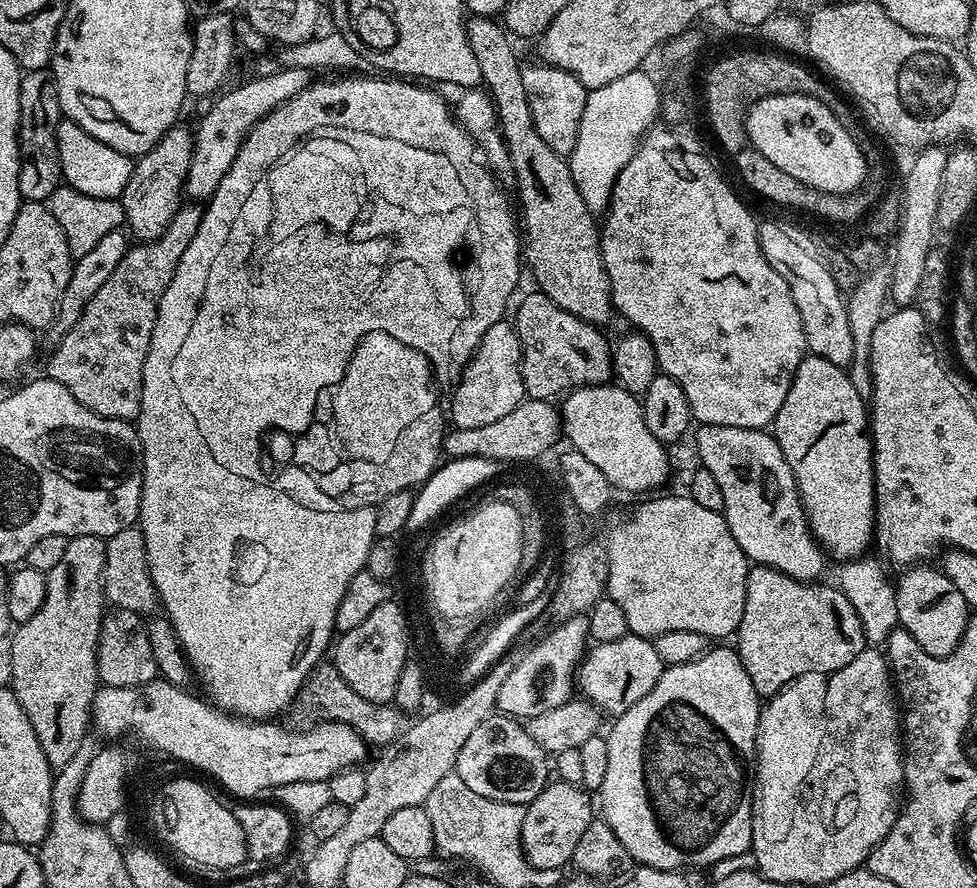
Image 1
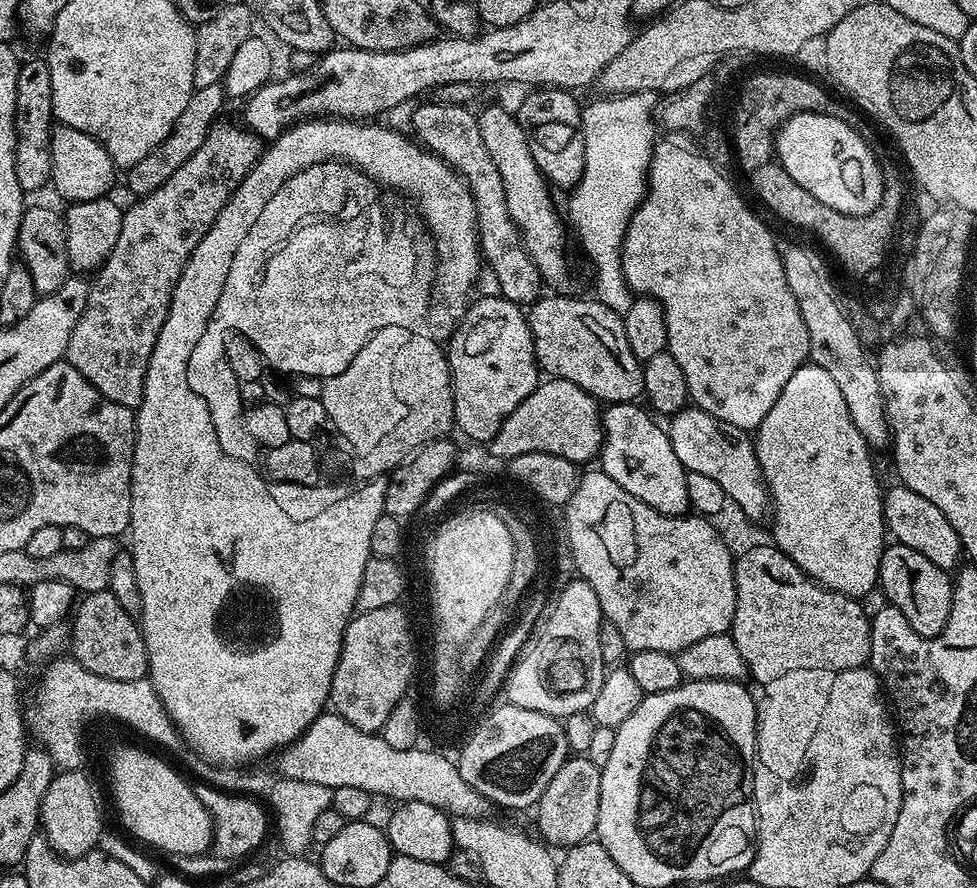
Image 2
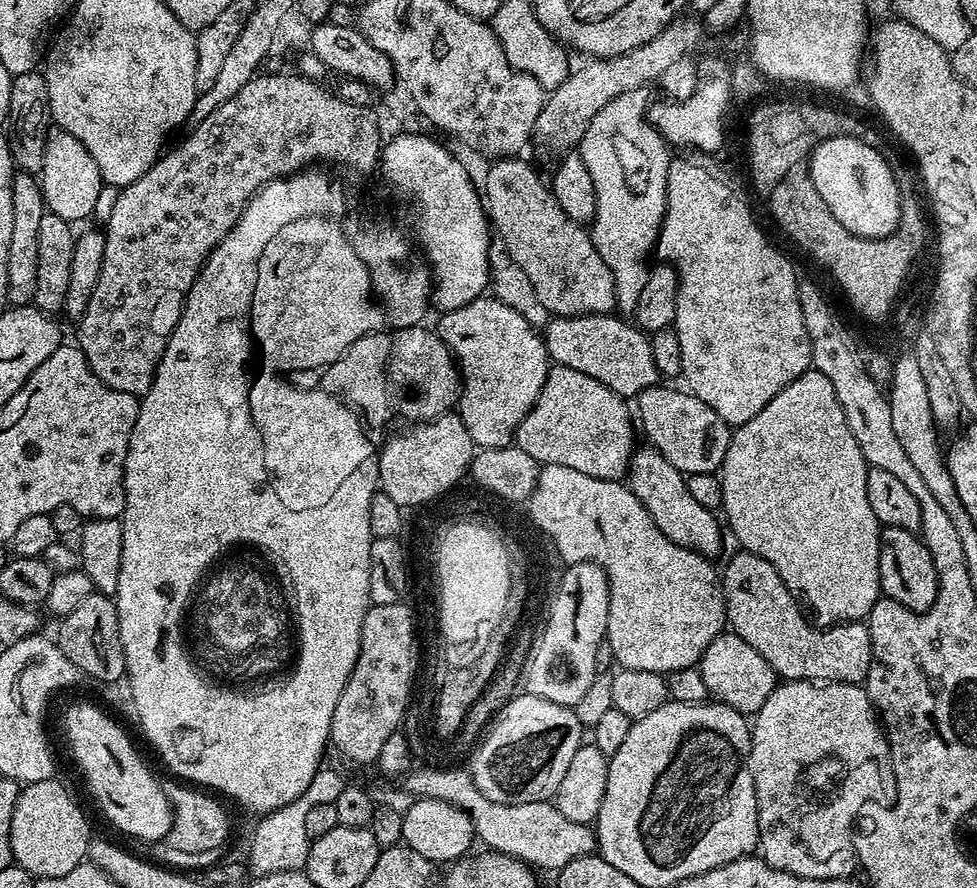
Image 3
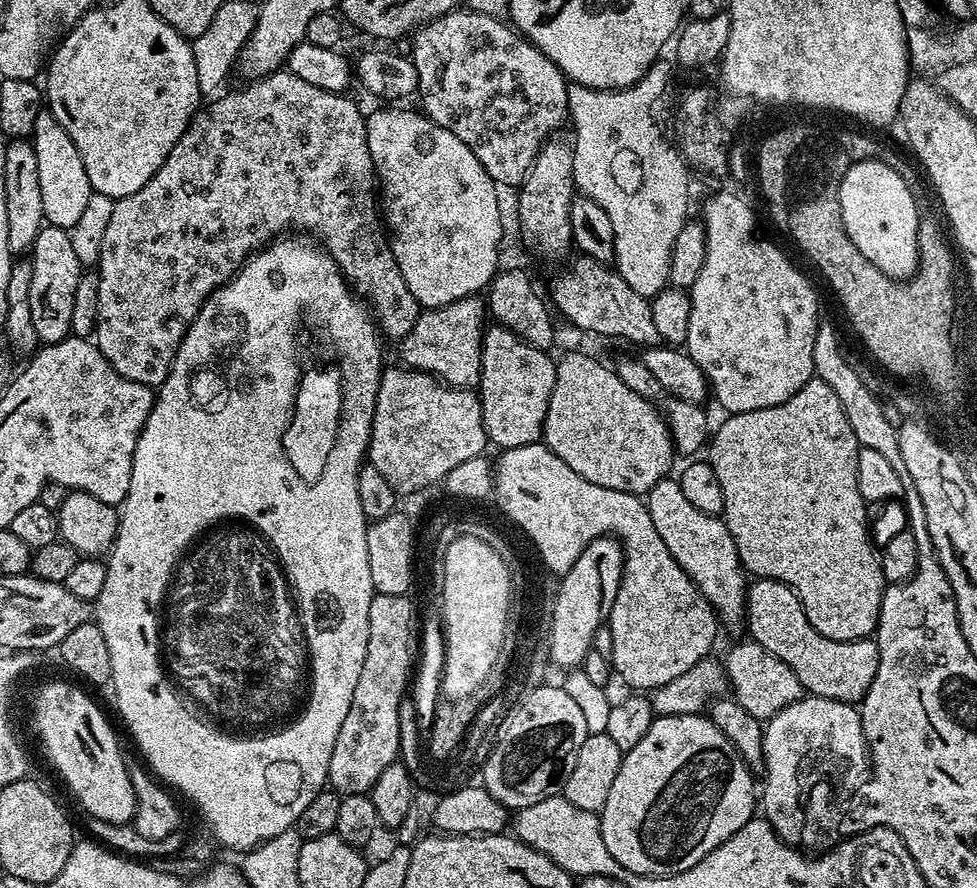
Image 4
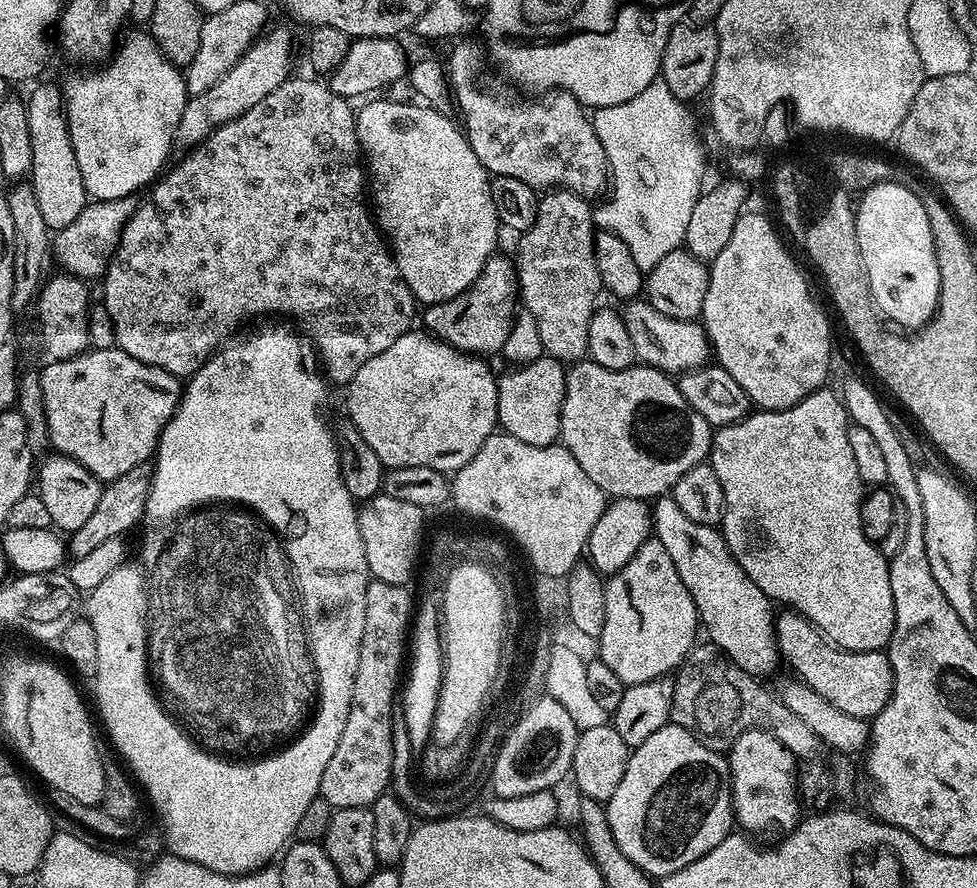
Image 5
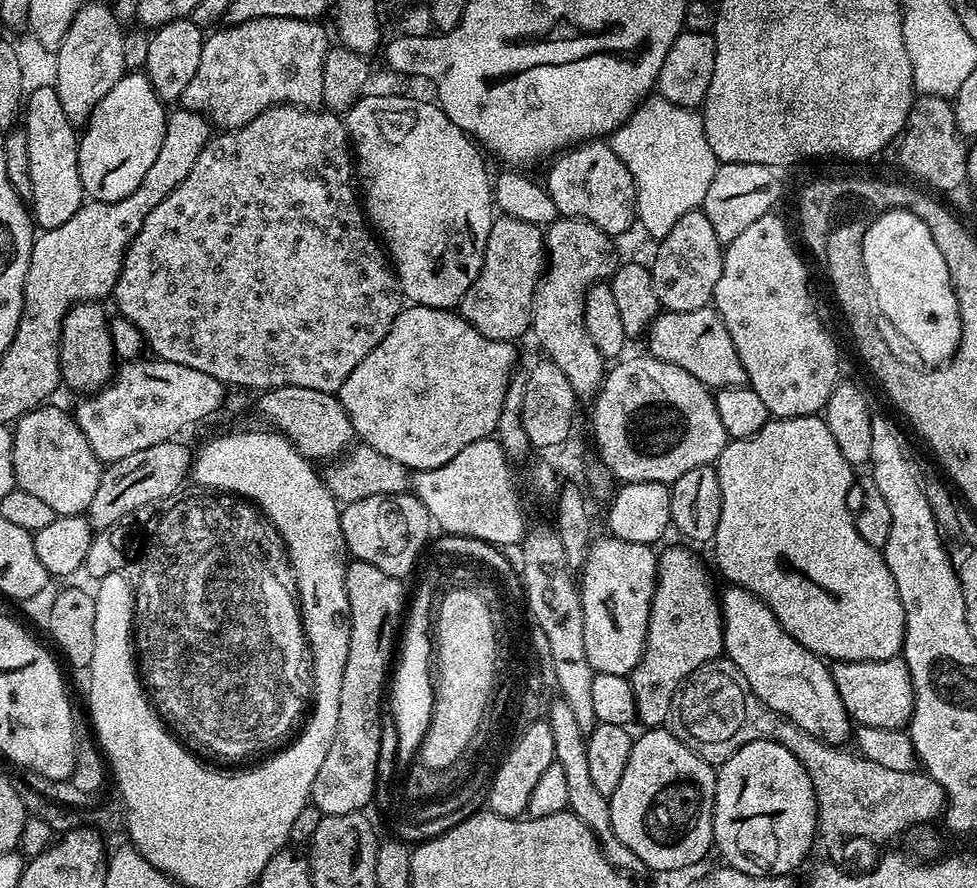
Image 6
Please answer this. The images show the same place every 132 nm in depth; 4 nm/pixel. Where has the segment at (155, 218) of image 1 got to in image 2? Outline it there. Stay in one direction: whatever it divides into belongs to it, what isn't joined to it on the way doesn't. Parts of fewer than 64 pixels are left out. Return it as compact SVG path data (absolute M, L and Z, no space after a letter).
M223 83L195 89L190 101L182 110L181 117L175 122L175 126L172 127L172 132L167 138L160 142L150 154L146 154L141 162L135 163L132 168L127 169L127 186L137 196L141 196L152 193L163 182L166 182L166 179L170 178L174 171L178 170L179 166L182 166L183 162L186 162L191 154L194 154L194 151L202 146L206 134L209 133L212 125L219 119L218 114L222 110L224 102L226 103L226 95Z

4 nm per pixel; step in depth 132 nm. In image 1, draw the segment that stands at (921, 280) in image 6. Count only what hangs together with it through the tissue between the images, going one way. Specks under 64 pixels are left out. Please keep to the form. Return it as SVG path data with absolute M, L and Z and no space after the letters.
M801 93L764 96L747 105L744 118L747 143L782 170L819 192L845 196L860 187L867 162L857 144L826 105Z

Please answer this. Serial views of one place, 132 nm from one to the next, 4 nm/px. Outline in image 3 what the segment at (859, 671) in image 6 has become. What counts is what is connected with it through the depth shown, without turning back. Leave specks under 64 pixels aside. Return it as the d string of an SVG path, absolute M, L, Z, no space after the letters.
M736 550L736 553L729 558L728 565L722 568L720 589L724 591L724 614L727 627L736 632L738 638L742 638L742 642L750 642L750 646L754 646L754 650L758 650L758 654L762 654L762 658L766 658L766 662L770 662L770 666L776 671L777 677L784 680L829 680L830 682L846 682L847 684L858 685L863 685L867 681L870 662L872 661L872 643L870 642L867 623L853 622L851 624L834 624L830 628L817 628L815 624L810 622L809 617L805 615L800 605L796 603L796 599L792 597L790 590L786 590L782 578L778 578L778 570L774 570L774 566L770 566L770 562L766 562L766 558L758 558L758 554Z

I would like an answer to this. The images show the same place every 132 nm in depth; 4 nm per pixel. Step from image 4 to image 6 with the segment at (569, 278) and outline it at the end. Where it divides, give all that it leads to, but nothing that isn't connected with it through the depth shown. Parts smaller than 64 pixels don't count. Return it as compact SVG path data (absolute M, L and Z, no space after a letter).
M715 307L685 312L661 311L647 330L647 340L647 351L651 355L662 362L674 362L674 366L682 366L686 374L694 374L694 378L698 378L698 382L705 384L709 390L745 383L742 358L738 358L738 350L734 350L734 342L726 330L726 322L722 322Z

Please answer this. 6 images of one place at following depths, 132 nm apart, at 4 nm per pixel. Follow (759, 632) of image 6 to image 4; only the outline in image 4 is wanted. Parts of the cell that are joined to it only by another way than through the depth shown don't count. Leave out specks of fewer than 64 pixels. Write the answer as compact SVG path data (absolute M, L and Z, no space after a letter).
M665 478L658 481L652 489L646 493L646 503L650 510L650 518L654 521L654 527L658 530L658 535L662 542L666 542L666 550L674 554L674 562L686 570L690 582L704 595L706 602L716 612L716 619L721 625L736 624L745 619L744 599L748 596L748 584L746 583L746 573L738 558L738 546L734 546L734 538L730 530L724 525L720 516L702 514L702 510L697 510L682 494L682 486L679 479Z

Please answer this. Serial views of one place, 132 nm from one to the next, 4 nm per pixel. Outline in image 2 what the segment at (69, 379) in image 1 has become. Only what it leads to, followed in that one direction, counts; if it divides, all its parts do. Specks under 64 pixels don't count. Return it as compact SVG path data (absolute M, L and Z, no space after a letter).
M222 123L212 125L202 146L166 182L124 209L118 243L95 273L86 310L82 310L82 318L78 318L74 334L70 334L68 364L98 394L118 406L135 410L143 402L148 363L184 264L194 246L212 229L234 190L260 160L259 136L239 123Z

